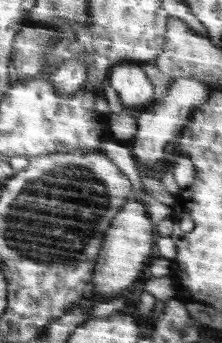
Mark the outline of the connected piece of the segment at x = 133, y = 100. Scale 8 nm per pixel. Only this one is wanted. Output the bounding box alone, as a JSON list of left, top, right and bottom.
[108,64,152,108]

